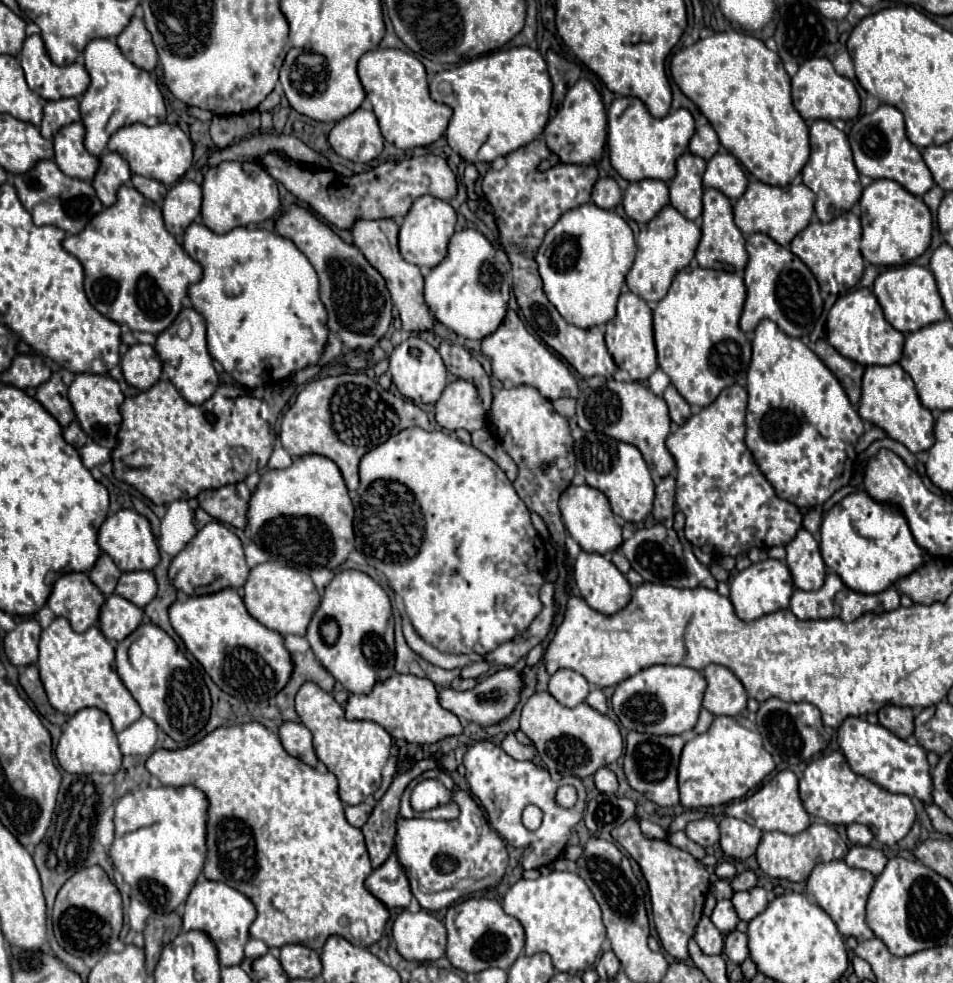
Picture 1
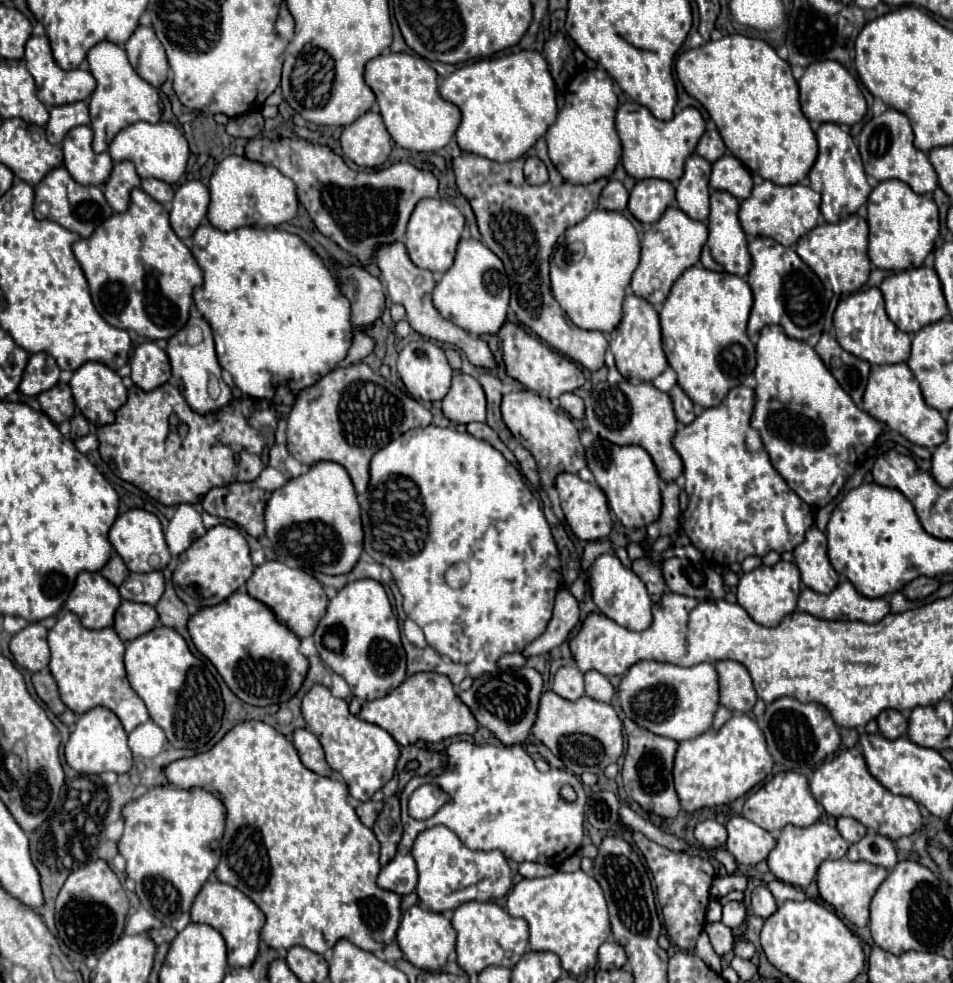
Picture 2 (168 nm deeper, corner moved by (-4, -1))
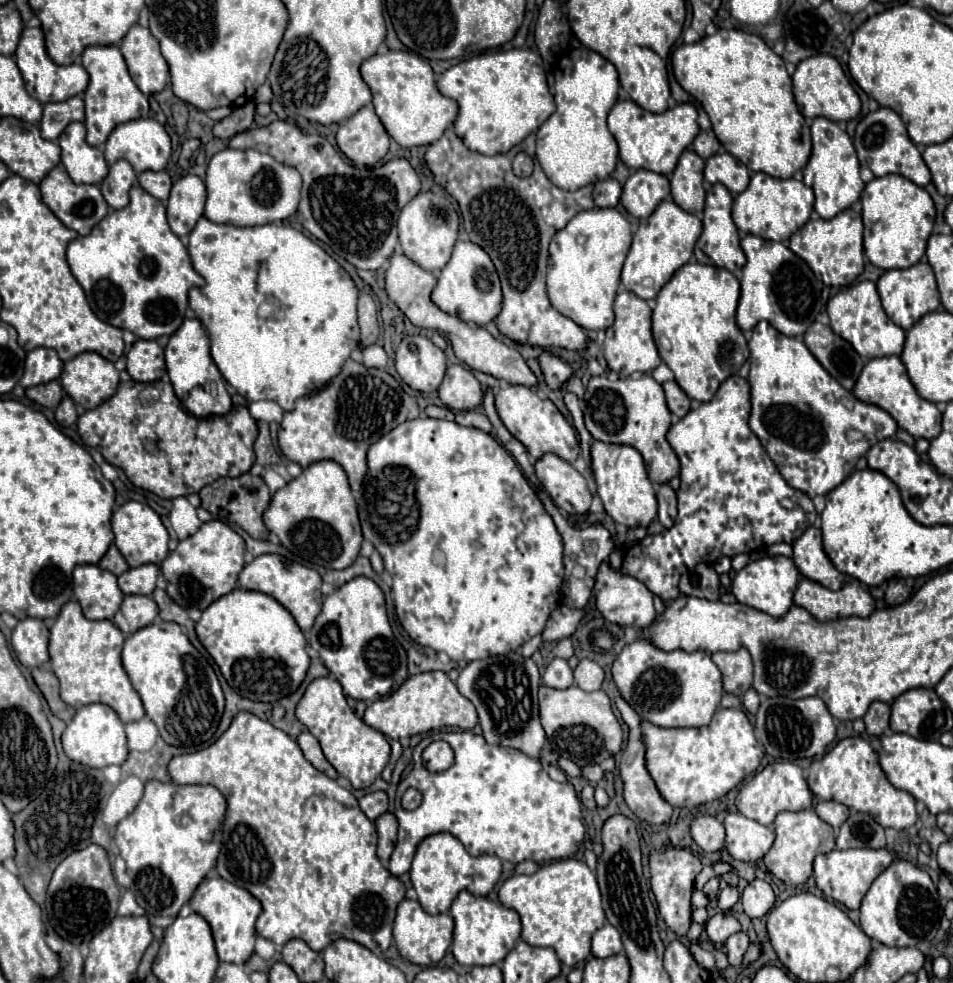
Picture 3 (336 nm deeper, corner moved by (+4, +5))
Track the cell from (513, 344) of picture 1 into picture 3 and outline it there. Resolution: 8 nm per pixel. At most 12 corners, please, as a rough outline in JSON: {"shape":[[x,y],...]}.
{"shape":[[543,350],[539,366],[549,388],[559,388],[571,366],[559,356]]}

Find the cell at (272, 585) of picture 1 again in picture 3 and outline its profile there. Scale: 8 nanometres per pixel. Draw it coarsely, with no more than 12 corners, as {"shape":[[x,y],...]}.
{"shape":[[279,554],[239,574],[245,590],[273,596],[303,632],[321,612],[321,576]]}

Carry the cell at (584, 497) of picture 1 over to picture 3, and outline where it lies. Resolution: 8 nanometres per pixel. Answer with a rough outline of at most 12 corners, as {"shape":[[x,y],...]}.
{"shape":[[555,454],[535,460],[535,476],[569,514],[585,514],[583,474]]}

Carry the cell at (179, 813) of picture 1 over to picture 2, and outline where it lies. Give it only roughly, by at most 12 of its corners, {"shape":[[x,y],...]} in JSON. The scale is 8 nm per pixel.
{"shape":[[203,788],[123,806],[119,854],[145,910],[189,912],[219,862],[225,806]]}

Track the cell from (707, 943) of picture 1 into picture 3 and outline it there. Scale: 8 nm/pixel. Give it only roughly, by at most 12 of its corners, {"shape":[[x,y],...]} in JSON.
{"shape":[[717,912],[705,930],[713,944],[723,944],[741,924],[729,912]]}

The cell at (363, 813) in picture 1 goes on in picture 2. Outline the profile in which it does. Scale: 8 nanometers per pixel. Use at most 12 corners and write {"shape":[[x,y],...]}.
{"shape":[[367,800],[355,808],[367,828],[383,808],[383,802]]}

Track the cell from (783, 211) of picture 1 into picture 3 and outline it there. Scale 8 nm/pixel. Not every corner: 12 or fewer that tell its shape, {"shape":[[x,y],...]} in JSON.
{"shape":[[751,176],[735,196],[743,234],[787,240],[811,216],[813,190],[795,178]]}

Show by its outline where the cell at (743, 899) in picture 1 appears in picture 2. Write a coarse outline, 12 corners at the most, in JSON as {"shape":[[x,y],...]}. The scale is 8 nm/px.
{"shape":[[757,886],[751,894],[755,916],[769,918],[777,902],[767,886]]}

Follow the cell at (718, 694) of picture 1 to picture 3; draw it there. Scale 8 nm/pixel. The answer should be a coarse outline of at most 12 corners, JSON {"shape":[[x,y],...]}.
{"shape":[[745,648],[715,652],[725,692],[751,688],[753,662]]}

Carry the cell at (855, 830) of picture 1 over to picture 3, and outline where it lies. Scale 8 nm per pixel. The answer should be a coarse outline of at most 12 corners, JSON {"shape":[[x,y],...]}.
{"shape":[[825,800],[815,806],[821,820],[839,828],[849,808],[835,800]]}

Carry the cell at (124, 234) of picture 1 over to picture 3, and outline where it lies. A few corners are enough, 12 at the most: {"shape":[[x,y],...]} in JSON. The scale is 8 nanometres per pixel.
{"shape":[[139,186],[67,262],[103,322],[171,336],[203,286]]}

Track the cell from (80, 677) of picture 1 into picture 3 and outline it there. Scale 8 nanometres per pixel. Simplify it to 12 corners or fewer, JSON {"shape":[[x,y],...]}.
{"shape":[[69,600],[51,628],[63,702],[145,716],[121,664],[123,632]]}

